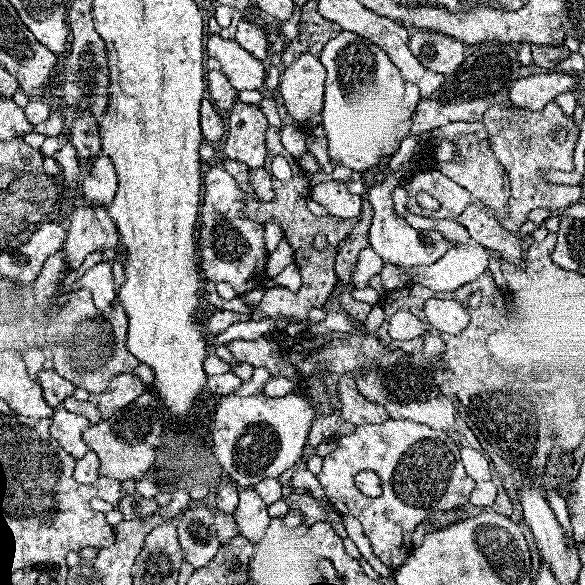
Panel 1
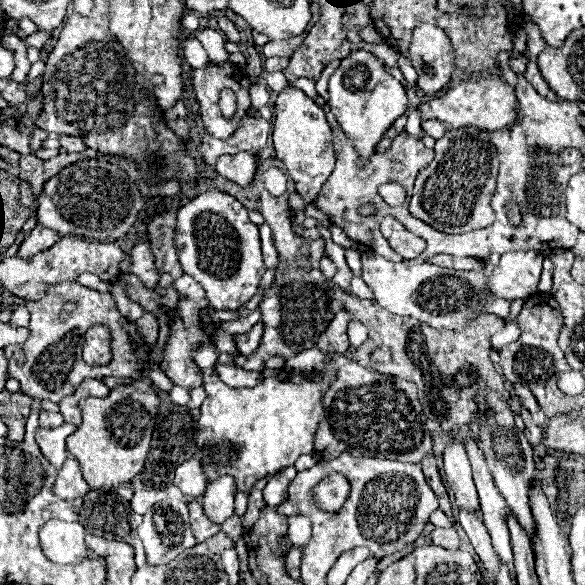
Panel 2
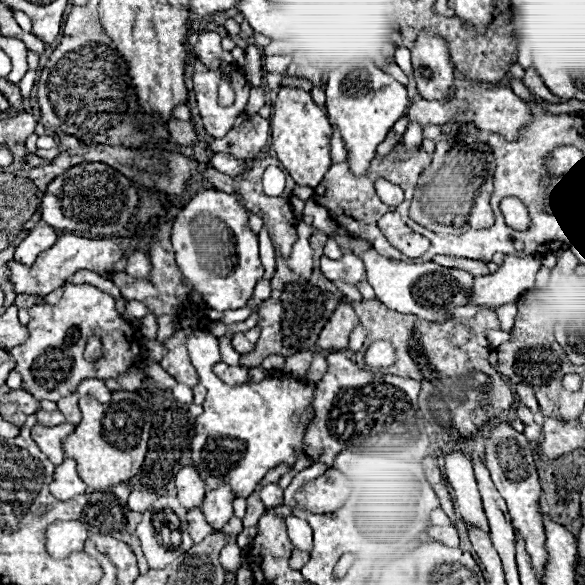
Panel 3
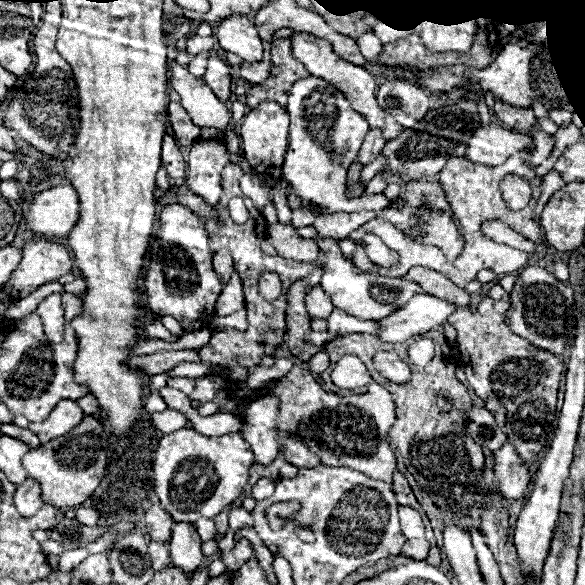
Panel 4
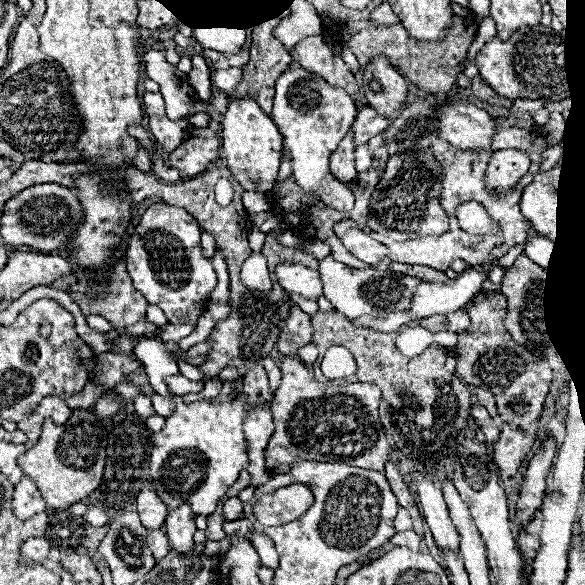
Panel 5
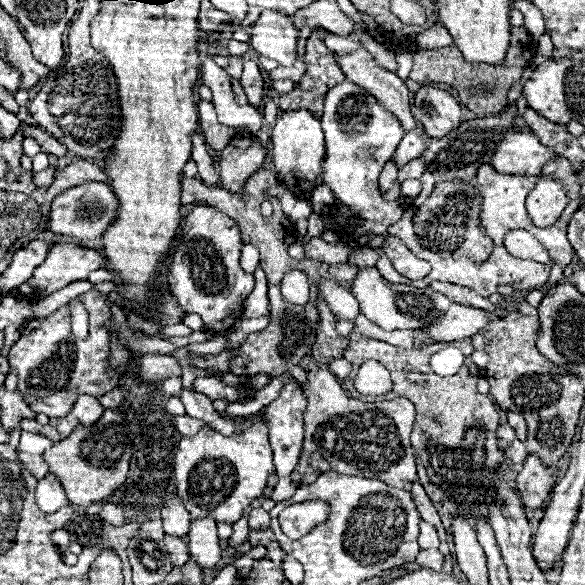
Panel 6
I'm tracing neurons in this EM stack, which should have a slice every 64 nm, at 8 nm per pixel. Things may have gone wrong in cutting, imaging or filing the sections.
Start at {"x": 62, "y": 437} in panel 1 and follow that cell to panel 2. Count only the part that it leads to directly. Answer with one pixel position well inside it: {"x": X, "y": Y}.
{"x": 53, "y": 445}

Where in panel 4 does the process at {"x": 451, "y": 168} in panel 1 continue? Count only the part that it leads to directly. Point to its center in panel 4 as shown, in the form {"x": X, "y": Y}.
{"x": 426, "y": 217}

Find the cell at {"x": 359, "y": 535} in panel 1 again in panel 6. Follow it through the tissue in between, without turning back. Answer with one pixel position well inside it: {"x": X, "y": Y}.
{"x": 294, "y": 572}

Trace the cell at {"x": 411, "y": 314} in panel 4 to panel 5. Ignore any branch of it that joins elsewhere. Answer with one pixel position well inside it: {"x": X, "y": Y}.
{"x": 431, "y": 299}

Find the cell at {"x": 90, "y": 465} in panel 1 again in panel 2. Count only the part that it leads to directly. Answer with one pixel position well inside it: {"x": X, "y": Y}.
{"x": 71, "y": 485}

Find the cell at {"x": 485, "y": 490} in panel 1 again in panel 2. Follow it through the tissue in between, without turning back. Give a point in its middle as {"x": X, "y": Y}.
{"x": 449, "y": 539}

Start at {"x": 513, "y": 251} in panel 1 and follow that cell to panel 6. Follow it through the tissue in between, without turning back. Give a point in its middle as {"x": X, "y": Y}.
{"x": 462, "y": 296}

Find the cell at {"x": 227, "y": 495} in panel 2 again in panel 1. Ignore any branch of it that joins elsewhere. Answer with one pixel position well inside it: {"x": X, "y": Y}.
{"x": 251, "y": 516}

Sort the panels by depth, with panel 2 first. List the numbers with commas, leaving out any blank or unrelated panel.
2, 3, 5, 6, 4, 1

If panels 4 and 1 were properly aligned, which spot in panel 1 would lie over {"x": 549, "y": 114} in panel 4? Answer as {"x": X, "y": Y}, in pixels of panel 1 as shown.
{"x": 584, "y": 53}

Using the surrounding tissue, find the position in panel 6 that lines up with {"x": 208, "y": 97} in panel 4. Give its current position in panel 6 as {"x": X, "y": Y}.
{"x": 242, "y": 99}

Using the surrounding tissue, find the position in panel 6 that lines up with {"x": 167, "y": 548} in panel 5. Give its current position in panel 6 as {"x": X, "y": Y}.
{"x": 190, "y": 553}

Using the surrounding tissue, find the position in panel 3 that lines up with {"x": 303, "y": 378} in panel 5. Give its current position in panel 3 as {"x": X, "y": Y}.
{"x": 344, "y": 368}

